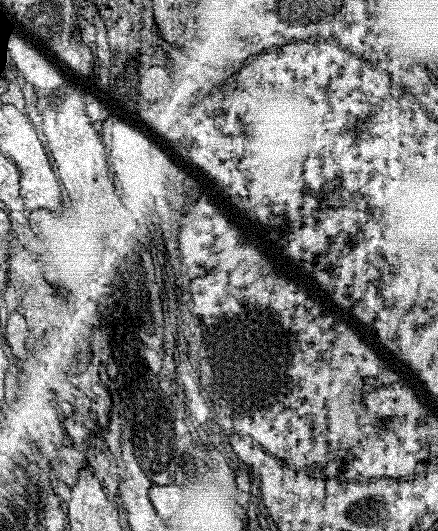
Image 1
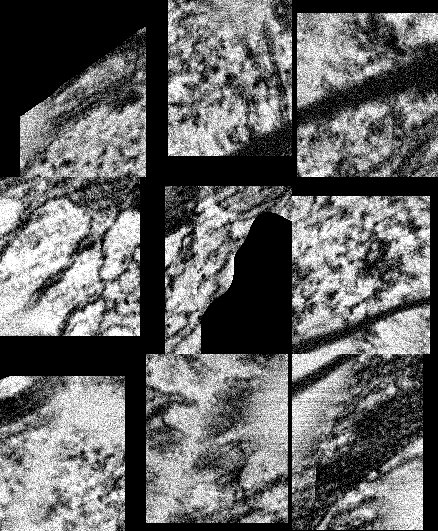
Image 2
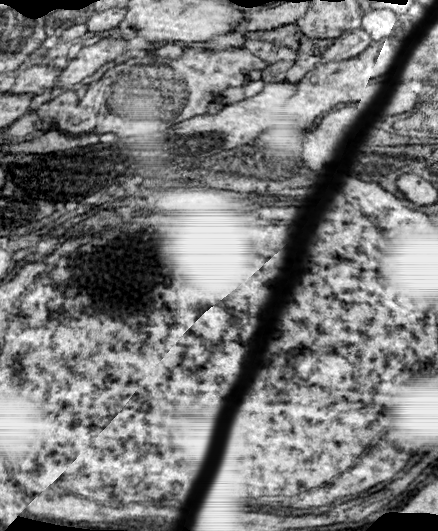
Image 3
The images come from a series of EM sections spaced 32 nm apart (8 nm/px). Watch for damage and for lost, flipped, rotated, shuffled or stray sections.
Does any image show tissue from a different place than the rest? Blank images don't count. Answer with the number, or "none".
none

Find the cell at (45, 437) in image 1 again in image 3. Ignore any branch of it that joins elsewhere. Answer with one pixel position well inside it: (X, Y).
(90, 58)

